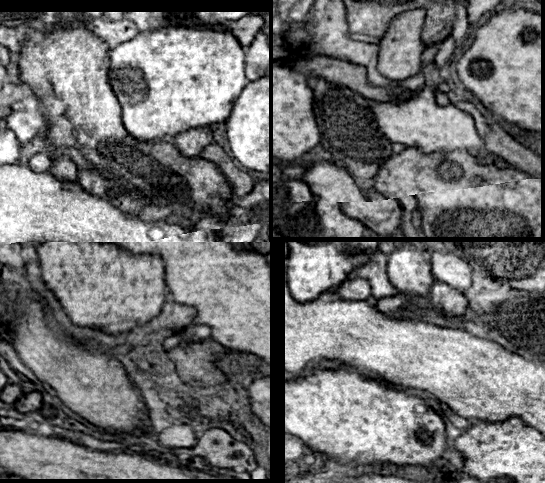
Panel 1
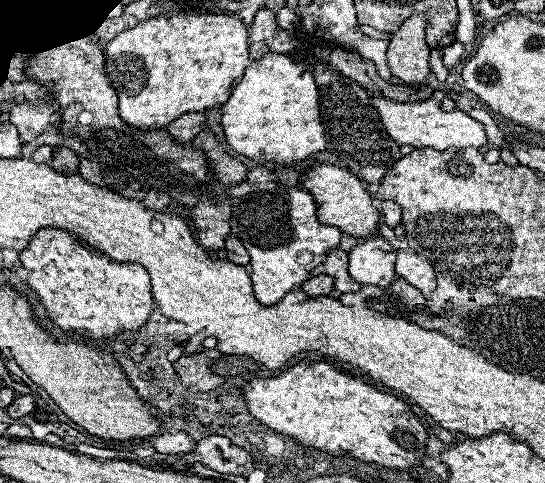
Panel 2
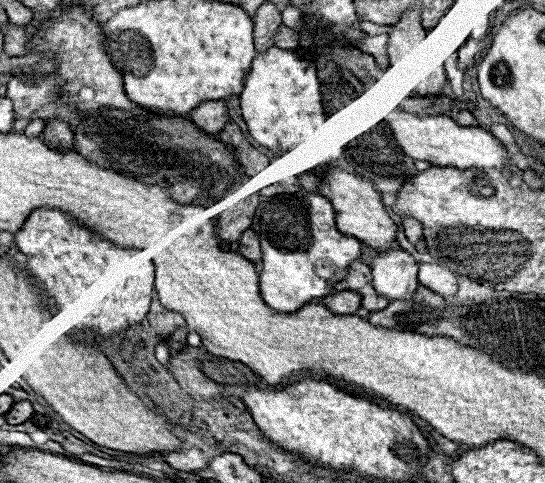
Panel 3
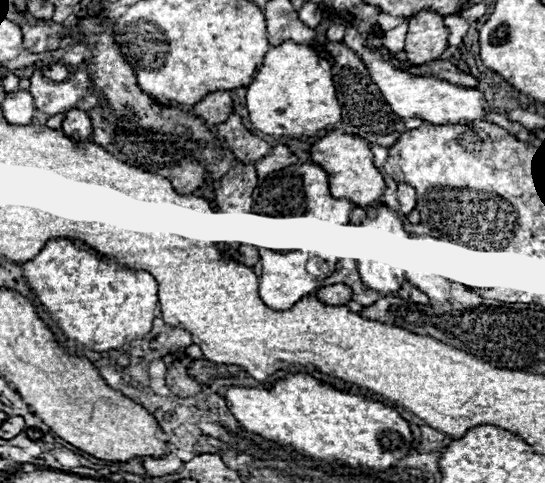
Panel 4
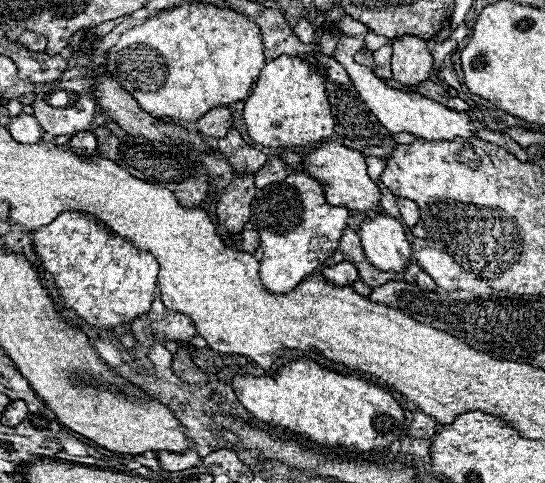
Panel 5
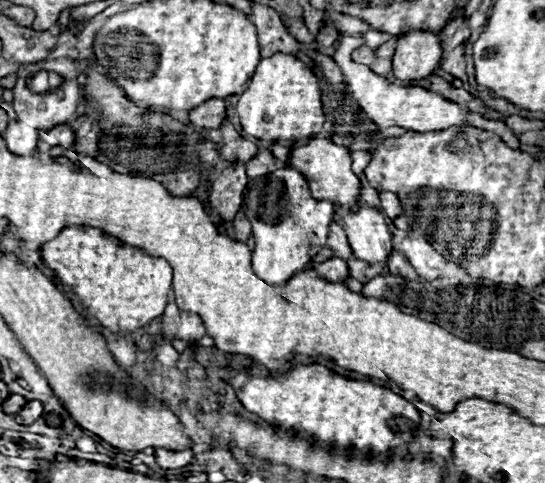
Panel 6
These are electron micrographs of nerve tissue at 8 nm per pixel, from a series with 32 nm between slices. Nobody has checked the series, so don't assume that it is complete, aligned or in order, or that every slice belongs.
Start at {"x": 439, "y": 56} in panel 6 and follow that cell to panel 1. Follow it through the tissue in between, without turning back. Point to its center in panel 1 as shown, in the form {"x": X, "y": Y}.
{"x": 399, "y": 53}

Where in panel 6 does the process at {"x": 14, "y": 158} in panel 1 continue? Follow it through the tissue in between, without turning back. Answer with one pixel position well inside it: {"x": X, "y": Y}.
{"x": 21, "y": 137}

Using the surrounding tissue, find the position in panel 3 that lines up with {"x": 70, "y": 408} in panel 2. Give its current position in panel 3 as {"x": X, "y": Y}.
{"x": 70, "y": 416}

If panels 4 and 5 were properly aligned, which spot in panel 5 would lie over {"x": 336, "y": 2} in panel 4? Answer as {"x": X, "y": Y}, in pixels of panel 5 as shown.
{"x": 327, "y": 19}

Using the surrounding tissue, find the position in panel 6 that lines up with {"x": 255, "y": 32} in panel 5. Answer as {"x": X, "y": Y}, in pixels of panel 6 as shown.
{"x": 251, "y": 30}

